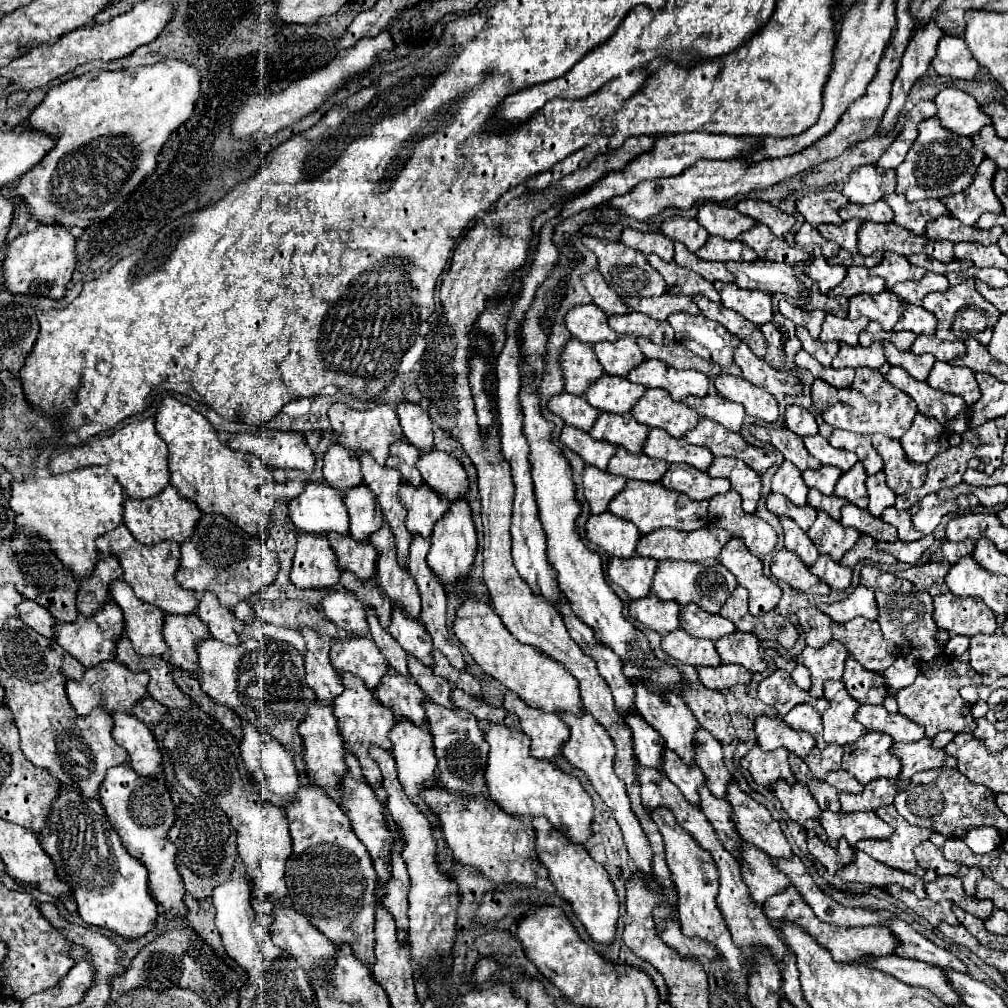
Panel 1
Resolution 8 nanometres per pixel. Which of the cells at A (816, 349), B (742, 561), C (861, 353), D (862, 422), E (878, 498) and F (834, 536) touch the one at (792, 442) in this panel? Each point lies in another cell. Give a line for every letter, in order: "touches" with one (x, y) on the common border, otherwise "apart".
A: apart
B: apart
C: apart
D: apart
E: apart
F: apart

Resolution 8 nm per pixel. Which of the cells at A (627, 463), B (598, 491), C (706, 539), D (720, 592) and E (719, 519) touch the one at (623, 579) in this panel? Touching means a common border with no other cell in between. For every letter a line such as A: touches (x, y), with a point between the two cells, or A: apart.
A: apart
B: apart
C: touches (647, 556)
D: touches (653, 576)
E: apart

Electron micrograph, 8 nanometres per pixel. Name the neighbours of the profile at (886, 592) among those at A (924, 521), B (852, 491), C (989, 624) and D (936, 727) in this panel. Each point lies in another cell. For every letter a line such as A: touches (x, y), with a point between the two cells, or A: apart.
A: apart
B: apart
C: touches (932, 614)
D: touches (932, 659)

